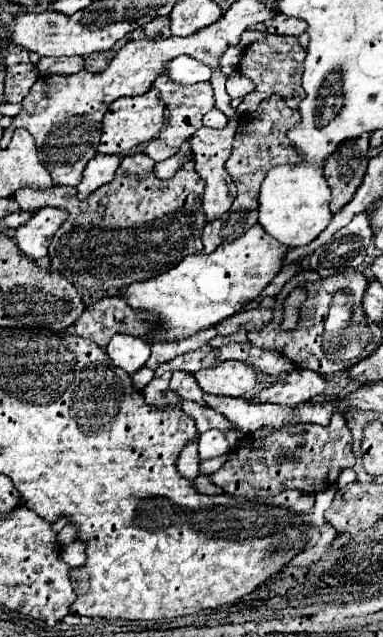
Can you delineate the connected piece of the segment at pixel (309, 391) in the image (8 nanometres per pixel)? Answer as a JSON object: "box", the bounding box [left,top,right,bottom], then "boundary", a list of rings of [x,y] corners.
{"box":[249,368,325,406],"boundary":[[[295,368],[287,380],[279,380],[273,386],[253,394],[249,400],[259,400],[259,404],[265,402],[275,402],[275,404],[287,404],[287,406],[295,406],[295,404],[303,404],[313,400],[315,396],[319,396],[325,390],[325,380],[311,370],[299,370]]]}

